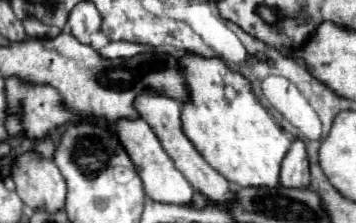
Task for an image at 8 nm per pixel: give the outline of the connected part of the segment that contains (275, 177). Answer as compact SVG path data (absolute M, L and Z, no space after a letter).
M185 54L179 58L179 66L185 74L185 84L189 86L189 100L181 104L181 128L193 146L197 146L197 152L209 162L209 166L213 166L221 176L229 178L229 182L235 186L279 186L281 160L285 158L291 140L275 124L271 112L257 100L251 82L243 74L231 70L221 58Z

